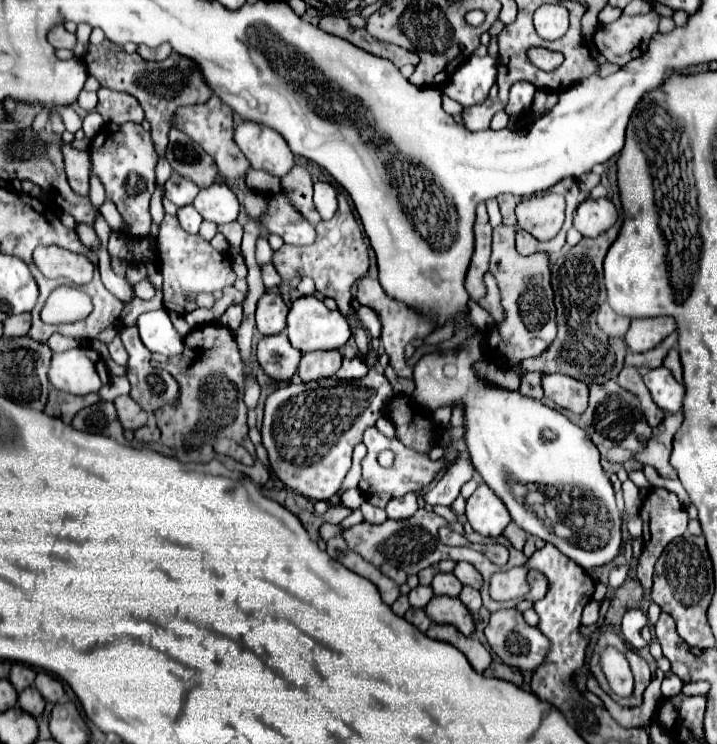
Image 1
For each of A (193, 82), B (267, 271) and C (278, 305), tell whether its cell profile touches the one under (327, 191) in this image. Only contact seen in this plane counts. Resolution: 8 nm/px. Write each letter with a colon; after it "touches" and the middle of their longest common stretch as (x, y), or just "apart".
A: apart
B: apart
C: apart

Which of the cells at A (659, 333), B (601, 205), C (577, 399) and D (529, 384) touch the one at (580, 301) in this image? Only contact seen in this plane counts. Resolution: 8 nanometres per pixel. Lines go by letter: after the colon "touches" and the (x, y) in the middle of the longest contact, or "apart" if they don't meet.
A: touches (626, 344)
B: touches (600, 233)
C: touches (568, 376)
D: touches (533, 371)

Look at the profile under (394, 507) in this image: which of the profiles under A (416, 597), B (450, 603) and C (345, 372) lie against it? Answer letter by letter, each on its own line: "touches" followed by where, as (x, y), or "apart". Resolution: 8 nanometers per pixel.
A: apart
B: apart
C: apart

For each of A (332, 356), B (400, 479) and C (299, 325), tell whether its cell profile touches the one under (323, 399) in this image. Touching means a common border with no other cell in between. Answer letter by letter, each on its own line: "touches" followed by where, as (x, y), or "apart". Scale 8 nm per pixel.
A: touches (314, 379)
B: touches (364, 431)
C: apart

